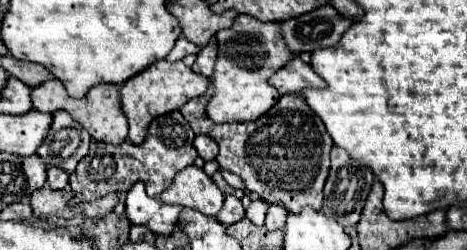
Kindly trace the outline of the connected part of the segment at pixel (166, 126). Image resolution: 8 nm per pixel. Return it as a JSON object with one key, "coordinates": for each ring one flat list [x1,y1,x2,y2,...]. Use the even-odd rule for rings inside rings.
{"coordinates":[[173,111,163,117,153,119,147,139,141,145,131,145,131,141,123,141,121,145,107,145,103,141,91,141,89,155,83,157,83,161,77,165,77,171,69,177,69,185,75,197,79,197,75,201,79,203,93,201,113,191,127,193,137,181,145,183,147,195,151,197,159,195,163,189,169,187,177,171,193,165,193,161,197,159,193,139,195,139,195,133,189,127,189,123,183,119,179,111]]}

